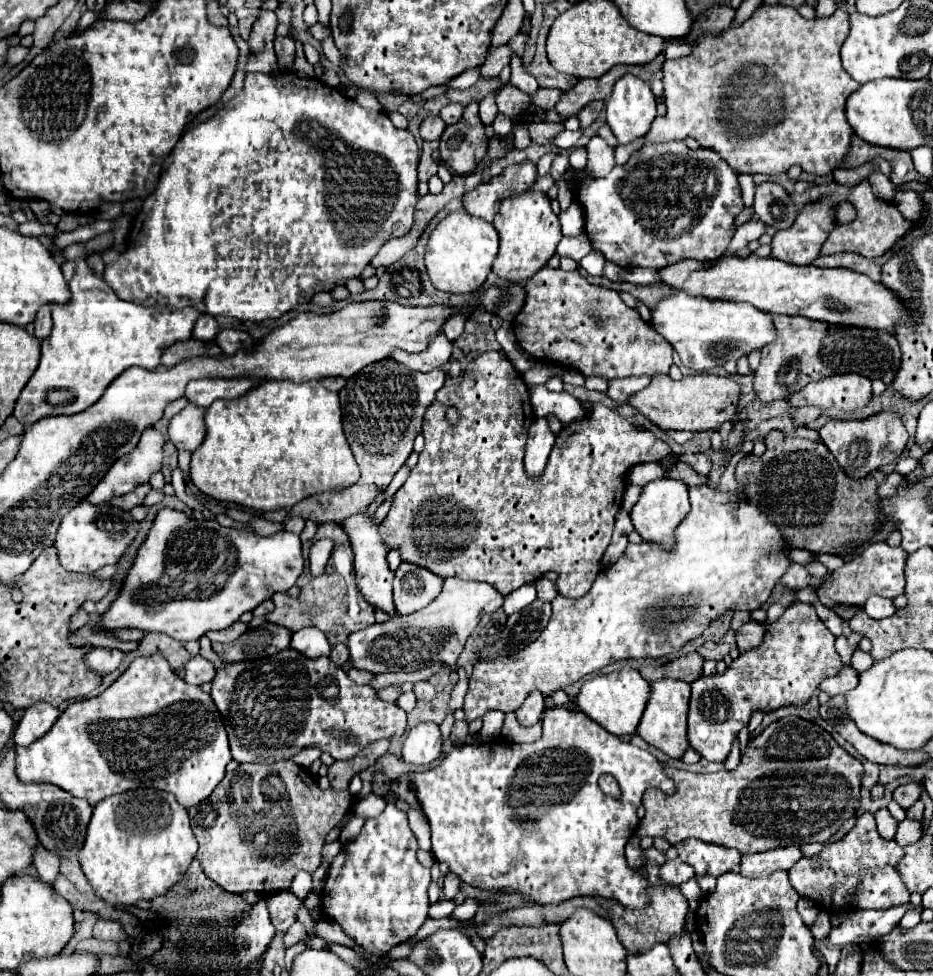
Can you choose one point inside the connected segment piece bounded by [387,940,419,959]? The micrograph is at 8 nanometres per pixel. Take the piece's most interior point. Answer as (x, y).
(401, 951)

